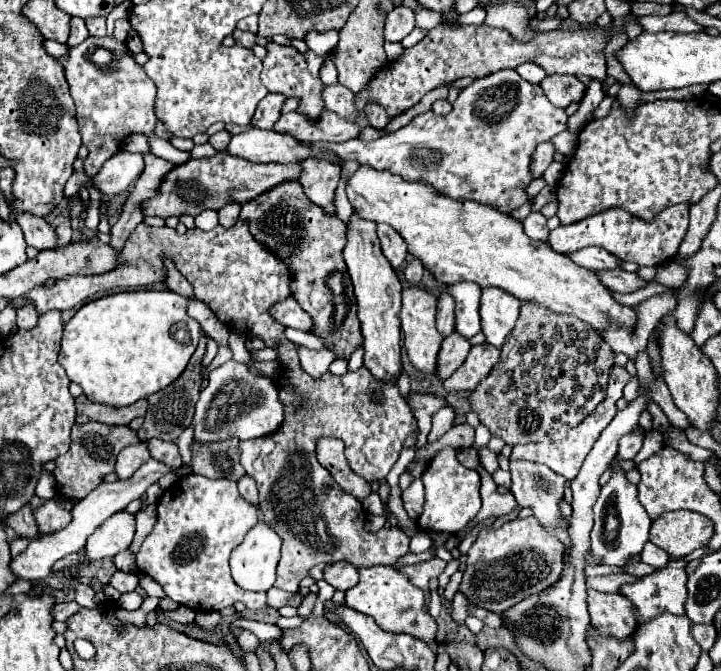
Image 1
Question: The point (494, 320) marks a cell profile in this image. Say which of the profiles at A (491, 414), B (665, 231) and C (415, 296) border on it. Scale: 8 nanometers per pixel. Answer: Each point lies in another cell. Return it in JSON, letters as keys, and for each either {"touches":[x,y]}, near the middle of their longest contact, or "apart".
{"A":{"touches":[514,325]},"B":"apart","C":"apart"}

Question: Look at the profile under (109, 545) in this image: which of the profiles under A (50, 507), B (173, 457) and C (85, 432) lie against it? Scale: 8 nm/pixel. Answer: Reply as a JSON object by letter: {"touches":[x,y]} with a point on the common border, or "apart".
{"A":"apart","B":"apart","C":"apart"}

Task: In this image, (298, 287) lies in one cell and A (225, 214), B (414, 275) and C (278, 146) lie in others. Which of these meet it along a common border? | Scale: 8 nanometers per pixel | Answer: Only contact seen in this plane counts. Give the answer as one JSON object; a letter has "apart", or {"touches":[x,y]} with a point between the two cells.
{"A":{"touches":[239,213]},"B":"apart","C":"apart"}

